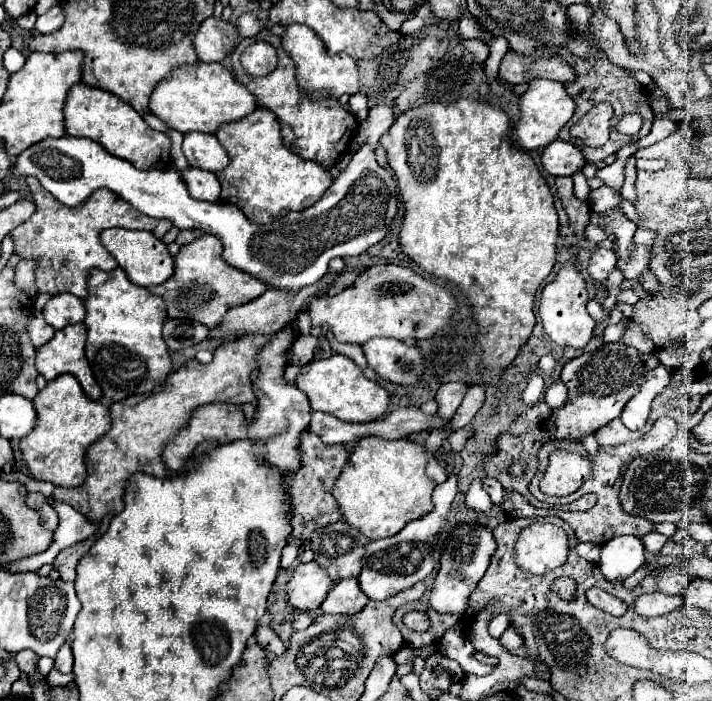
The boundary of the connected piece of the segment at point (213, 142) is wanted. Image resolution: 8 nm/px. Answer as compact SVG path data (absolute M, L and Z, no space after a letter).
M187 134L183 138L183 154L191 168L223 172L229 164L229 154L211 134Z

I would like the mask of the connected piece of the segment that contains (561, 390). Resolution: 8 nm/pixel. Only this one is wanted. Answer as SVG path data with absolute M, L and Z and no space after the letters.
M555 380L553 384L549 384L549 388L545 392L545 402L549 404L551 410L559 410L561 406L565 406L565 402L567 402L567 386L561 380Z

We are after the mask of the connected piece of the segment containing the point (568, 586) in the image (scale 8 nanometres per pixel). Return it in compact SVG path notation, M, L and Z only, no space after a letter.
M559 578L553 582L553 590L563 598L563 600L571 600L575 594L575 582L571 578Z

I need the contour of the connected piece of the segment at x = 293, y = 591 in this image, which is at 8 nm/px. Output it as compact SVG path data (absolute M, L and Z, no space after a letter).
M317 562L299 564L287 584L289 602L299 610L317 610L333 586L335 580Z

